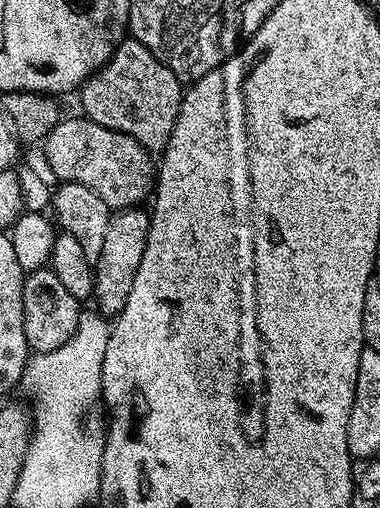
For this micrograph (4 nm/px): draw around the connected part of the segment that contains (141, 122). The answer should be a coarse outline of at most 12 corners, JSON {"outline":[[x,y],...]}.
{"outline":[[132,36],[80,87],[85,117],[165,150],[184,82]]}

